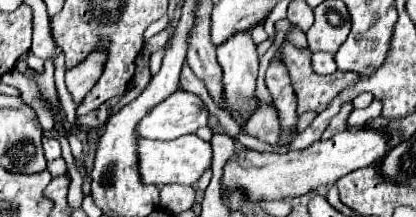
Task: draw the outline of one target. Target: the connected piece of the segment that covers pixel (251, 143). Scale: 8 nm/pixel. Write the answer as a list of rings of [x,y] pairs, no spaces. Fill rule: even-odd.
[[[240,132],[237,136],[238,141],[246,148],[258,152],[267,152],[267,143],[260,142],[258,139],[253,138],[245,133]]]

